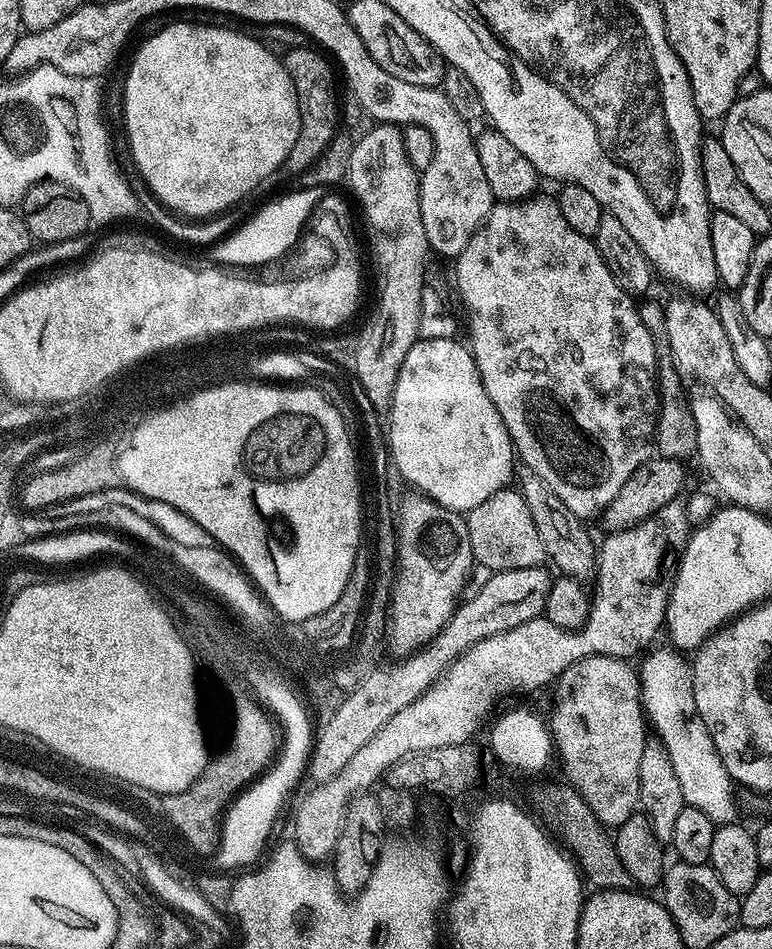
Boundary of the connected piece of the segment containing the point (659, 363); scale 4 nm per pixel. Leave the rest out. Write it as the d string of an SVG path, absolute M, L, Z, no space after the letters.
M644 300L639 301L638 307L640 310L640 317L642 318L642 326L646 326L646 330L650 330L650 338L654 342L654 354L656 355L656 390L660 394L660 410L656 413L656 435L654 437L654 448L659 455L664 456L667 460L679 460L681 462L687 461L687 456L690 457L695 453L696 450L696 439L698 438L698 430L694 426L694 414L692 413L692 402L689 396L689 393L684 393L684 388L686 388L686 382L678 374L678 370L674 366L674 358L670 354L670 338L666 334L666 314L664 313L664 304L661 301L656 300Z

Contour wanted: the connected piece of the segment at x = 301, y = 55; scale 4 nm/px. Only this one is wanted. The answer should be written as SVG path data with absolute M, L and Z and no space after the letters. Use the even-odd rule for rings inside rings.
M312 46L287 49L283 53L282 59L286 74L290 74L290 78L294 82L300 111L298 138L294 138L294 146L290 146L290 154L286 154L282 172L283 175L299 177L328 149L328 143L336 137L338 131L336 123L340 120L340 108L336 105L338 76L329 57L323 51Z

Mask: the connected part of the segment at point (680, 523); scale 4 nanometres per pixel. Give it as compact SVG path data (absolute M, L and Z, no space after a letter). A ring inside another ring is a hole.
M677 498L666 502L662 510L658 510L641 524L635 524L621 532L605 535L598 548L596 562L596 593L590 596L588 620L580 628L565 630L554 626L547 618L522 622L522 626L514 626L514 630L506 630L500 634L487 636L467 648L457 656L448 668L418 698L414 698L408 706L402 706L390 722L386 722L368 739L366 746L361 746L354 753L354 758L338 770L338 774L321 779L317 788L312 788L300 800L296 808L296 817L290 824L290 831L296 835L296 847L313 862L320 862L331 857L336 849L338 834L344 825L344 814L352 797L368 790L371 784L381 783L382 777L389 768L410 754L418 754L422 750L438 750L455 744L468 744L471 736L480 728L480 723L492 712L492 707L503 696L512 696L516 691L532 692L535 688L555 685L561 674L574 662L591 656L609 656L619 660L631 661L632 656L639 657L645 650L657 643L656 635L661 635L668 614L668 595L672 593L672 582L676 579L676 569L680 563L680 553L688 544L690 525L686 518L684 500Z

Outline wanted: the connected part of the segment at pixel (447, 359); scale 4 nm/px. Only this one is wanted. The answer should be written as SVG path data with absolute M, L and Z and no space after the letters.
M434 338L433 340L421 340L417 339L416 344L414 346L410 346L410 354L406 354L406 362L402 362L402 370L398 374L398 382L394 386L394 398L392 399L392 407L388 409L386 413L386 445L387 451L390 453L391 463L396 466L397 470L400 471L400 476L405 480L408 484L413 484L415 491L417 493L426 495L430 497L434 502L438 502L442 506L446 506L447 508L453 508L455 512L459 512L461 514L466 514L470 511L474 506L478 506L478 502L486 502L486 498L490 498L490 494L494 494L498 490L502 490L503 488L509 487L513 483L514 480L514 472L512 476L512 460L514 461L514 449L512 447L512 439L510 438L510 434L506 430L506 426L502 422L502 418L498 414L498 410L494 406L494 402L490 402L490 394L486 394L486 390L482 386L482 378L478 374L478 366L474 362L474 358L472 357L471 351L467 347L464 348L460 345L461 341L459 339L447 340L446 338Z

